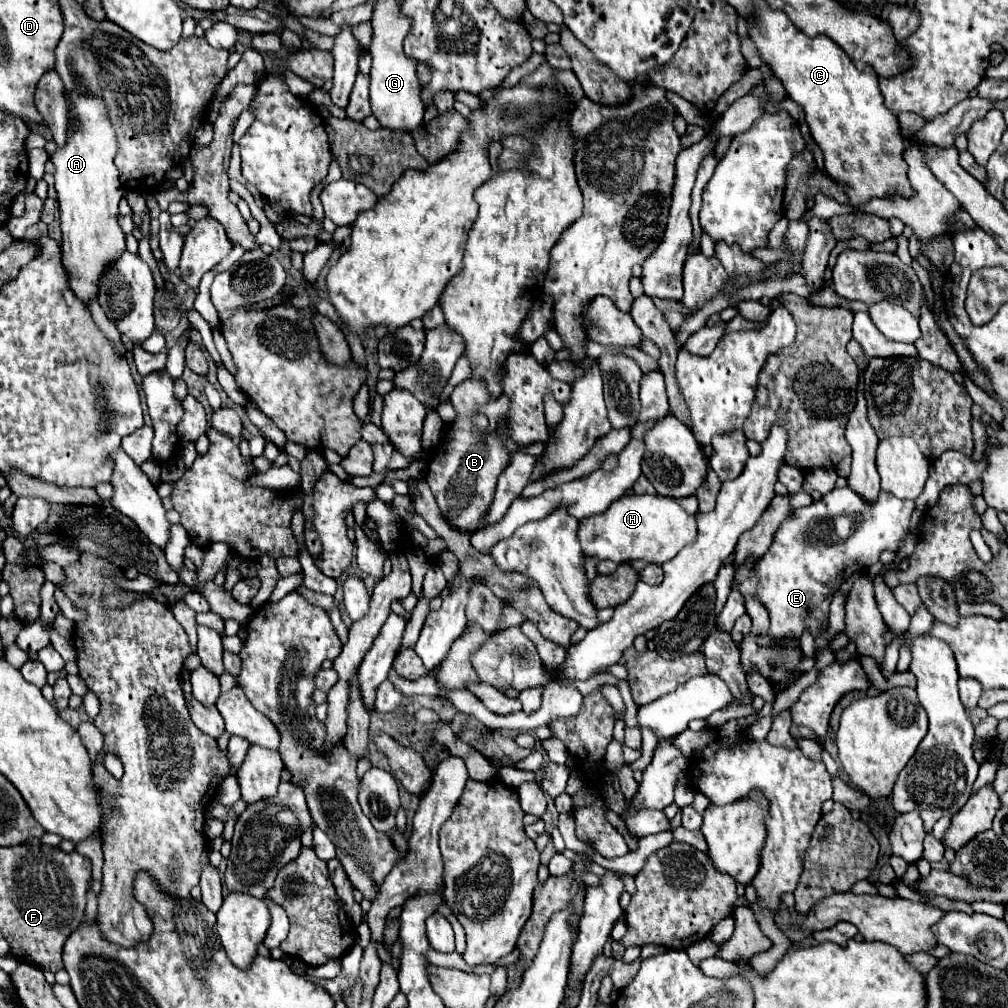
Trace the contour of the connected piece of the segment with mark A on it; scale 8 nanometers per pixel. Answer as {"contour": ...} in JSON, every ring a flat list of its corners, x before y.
{"contour":[[66,95,70,107,74,109,78,117,78,131,70,133,66,139,66,145,58,149,52,155,52,163,56,165,56,191,58,191,58,207,60,207,60,227,62,227,62,267,68,277,68,285,72,293,88,307,92,299,98,295,98,283,104,275,104,271,120,259,120,255,126,251,124,243,124,231,118,225,118,203,124,195,124,189,118,181,118,169,114,165,116,157,116,133,112,131,112,125,108,123,108,113,102,99,96,97,84,97,84,95]]}

